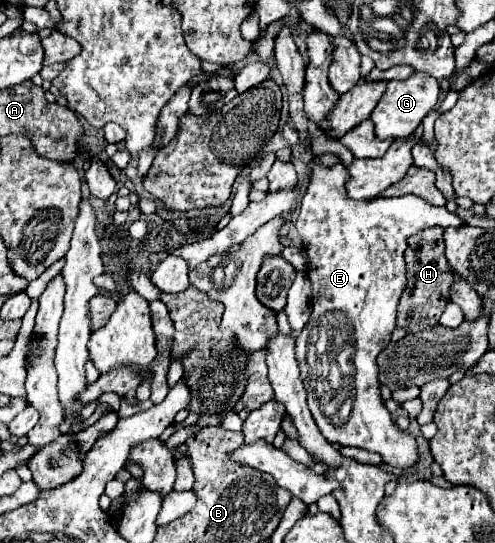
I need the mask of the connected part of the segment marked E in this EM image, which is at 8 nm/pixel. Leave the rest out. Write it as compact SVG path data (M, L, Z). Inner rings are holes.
M316 162L296 220L300 242L310 258L308 278L312 282L312 314L296 338L300 378L308 392L312 416L328 442L378 452L386 464L408 468L418 460L416 440L410 432L400 432L398 426L394 426L390 412L384 406L376 358L388 346L396 328L396 306L406 286L404 252L408 248L408 238L428 226L458 228L464 222L458 214L410 194L398 198L378 196L374 200L352 200L346 194L348 178L350 174L342 162L332 166ZM330 332L346 332L354 338L354 374L346 376L346 382L332 390L332 394L354 396L338 400L338 410L324 410L324 396L318 396L330 394L328 384L322 382L318 364L318 356L332 336ZM346 404L352 408L346 410Z

